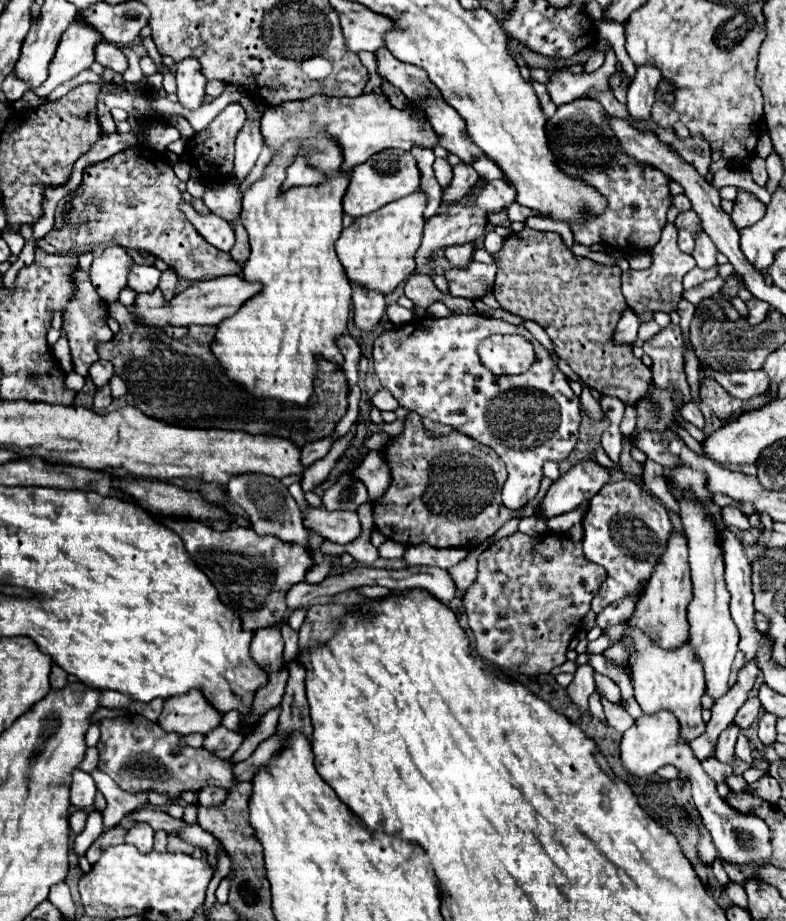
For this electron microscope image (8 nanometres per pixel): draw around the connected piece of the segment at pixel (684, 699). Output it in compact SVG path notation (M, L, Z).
M630 627L624 629L622 639L632 647L632 683L634 683L634 697L638 705L642 707L642 713L654 715L658 711L670 711L676 715L680 723L680 737L688 743L704 733L704 721L702 721L702 707L700 697L704 695L704 673L700 663L694 657L692 647L686 643L674 651L666 651L658 645L654 645L648 635L642 631L632 631Z

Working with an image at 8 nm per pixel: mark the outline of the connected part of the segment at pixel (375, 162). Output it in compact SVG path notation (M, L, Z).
M384 149L352 169L350 185L348 185L346 195L342 199L344 213L354 219L368 215L394 199L400 199L400 197L414 193L418 189L418 183L420 183L420 171L418 171L412 155L402 149Z

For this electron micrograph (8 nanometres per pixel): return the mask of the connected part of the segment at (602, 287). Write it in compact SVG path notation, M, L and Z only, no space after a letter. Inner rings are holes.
M534 229L510 233L508 237L504 237L502 249L496 251L492 257L498 265L494 297L506 311L540 323L556 345L556 353L582 377L586 385L596 389L600 395L618 397L624 405L636 405L648 395L648 391L652 389L650 369L642 363L642 359L636 359L632 355L632 345L620 347L612 343L612 331L620 321L624 309L628 309L620 291L620 267L598 265L588 257L578 257L562 243L562 237L558 233Z

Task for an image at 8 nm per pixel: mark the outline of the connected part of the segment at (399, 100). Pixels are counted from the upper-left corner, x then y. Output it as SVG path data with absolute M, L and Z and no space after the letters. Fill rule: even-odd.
M384 81L384 83L382 83L382 89L384 89L384 93L388 95L388 99L390 99L392 105L396 105L396 107L400 107L400 109L406 107L406 101L408 101L408 99L406 99L400 91L396 91L396 87L392 87L392 85L388 85L388 81Z

